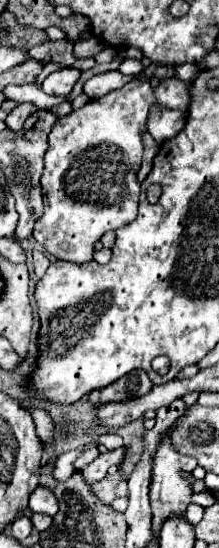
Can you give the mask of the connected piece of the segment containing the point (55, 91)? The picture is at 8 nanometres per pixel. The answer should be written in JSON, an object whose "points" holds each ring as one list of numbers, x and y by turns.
{"points":[[61,69,61,71,55,71,51,73,43,83,41,83,41,89,47,93,47,95,69,95,73,85,77,83,79,79,79,71,77,69]]}

